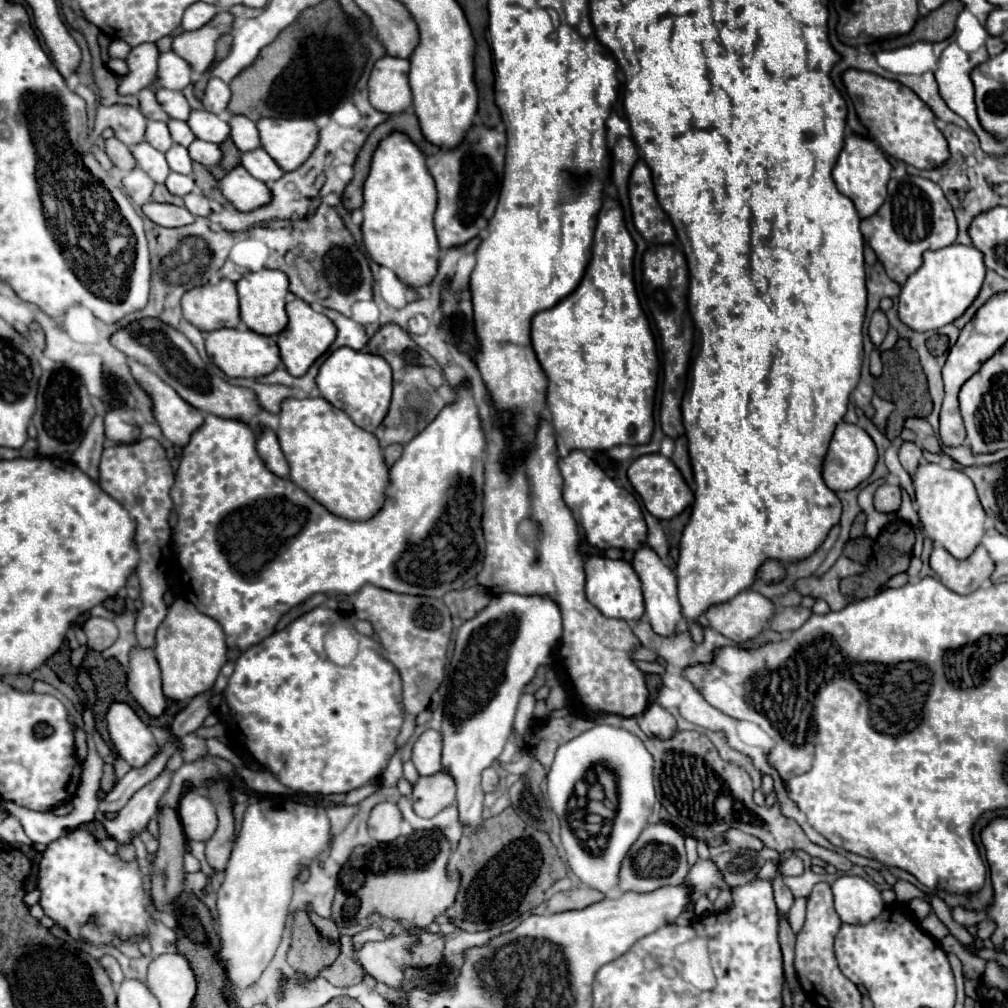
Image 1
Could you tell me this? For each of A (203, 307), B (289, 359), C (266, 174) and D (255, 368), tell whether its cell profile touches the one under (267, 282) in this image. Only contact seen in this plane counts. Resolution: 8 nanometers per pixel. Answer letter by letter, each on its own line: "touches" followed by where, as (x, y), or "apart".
A: touches (238, 304)
B: touches (287, 317)
C: apart
D: touches (258, 332)

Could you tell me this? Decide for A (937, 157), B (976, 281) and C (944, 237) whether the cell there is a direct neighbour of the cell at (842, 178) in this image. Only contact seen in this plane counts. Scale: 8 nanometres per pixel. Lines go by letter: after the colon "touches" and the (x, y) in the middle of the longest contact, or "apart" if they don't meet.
A: touches (879, 146)
B: apart
C: touches (882, 204)

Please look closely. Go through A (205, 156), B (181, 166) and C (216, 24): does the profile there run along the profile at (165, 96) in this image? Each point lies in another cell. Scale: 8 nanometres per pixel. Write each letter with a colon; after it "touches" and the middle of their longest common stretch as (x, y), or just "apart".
A: apart
B: apart
C: apart

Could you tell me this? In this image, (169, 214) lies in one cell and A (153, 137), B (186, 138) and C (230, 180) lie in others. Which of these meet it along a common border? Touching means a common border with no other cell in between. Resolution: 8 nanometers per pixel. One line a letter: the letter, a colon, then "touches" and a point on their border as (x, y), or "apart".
A: apart
B: apart
C: apart

